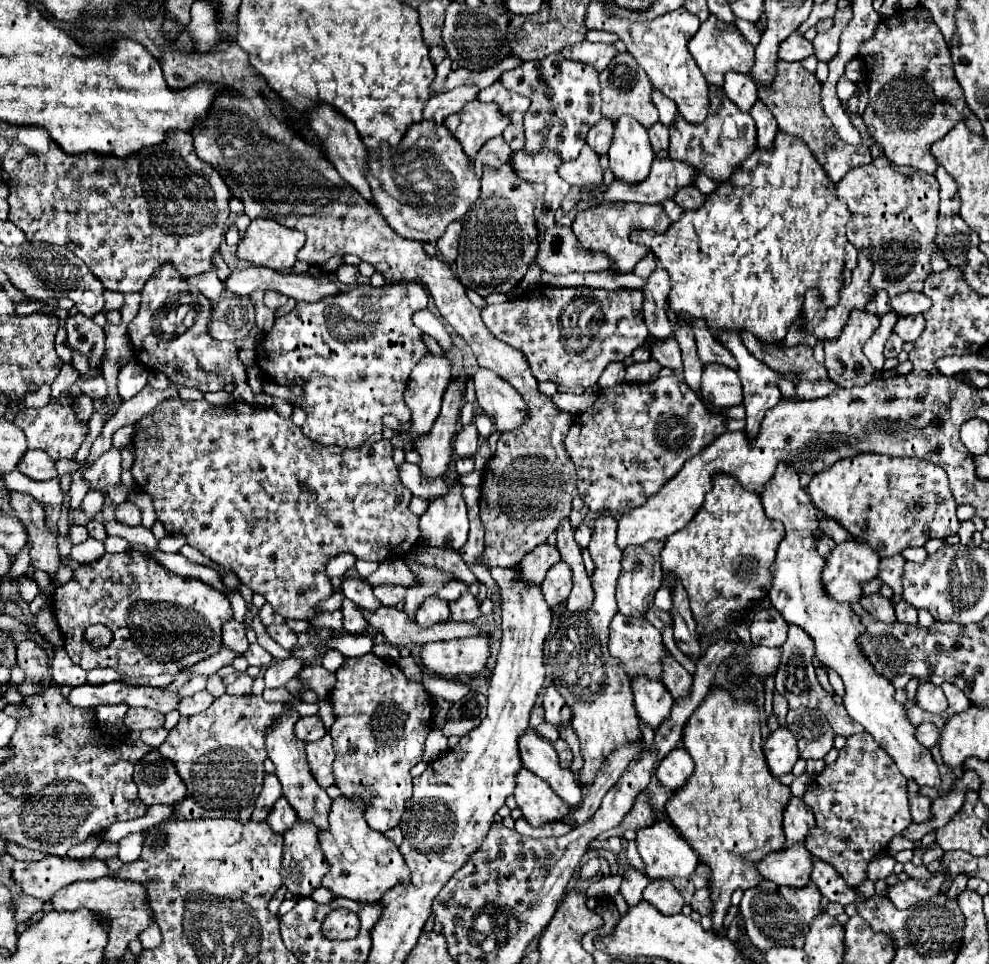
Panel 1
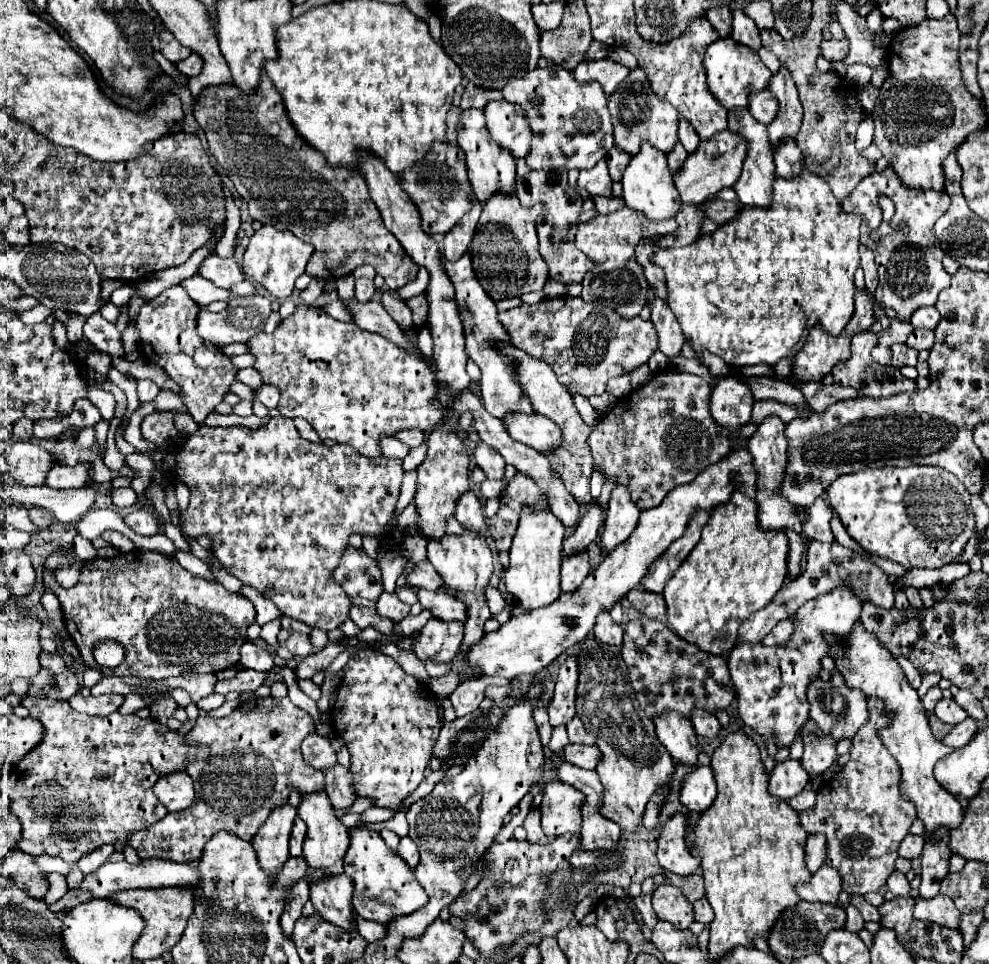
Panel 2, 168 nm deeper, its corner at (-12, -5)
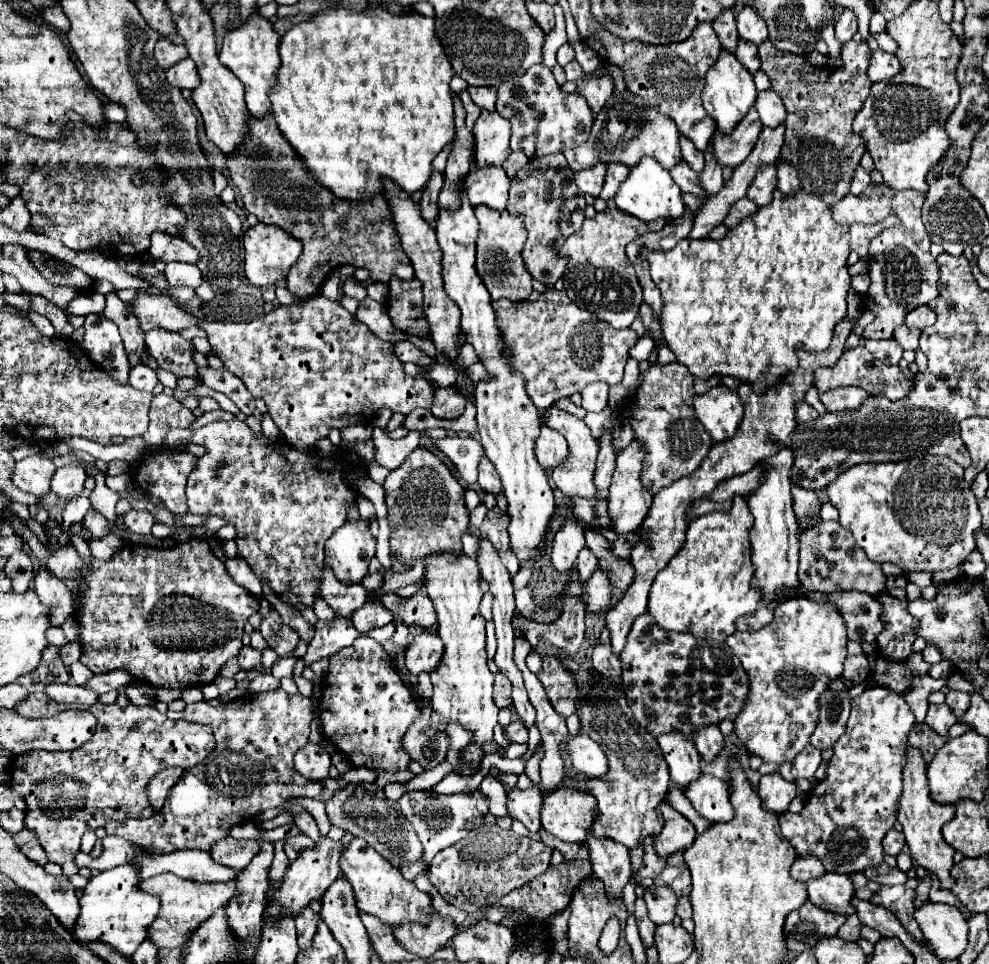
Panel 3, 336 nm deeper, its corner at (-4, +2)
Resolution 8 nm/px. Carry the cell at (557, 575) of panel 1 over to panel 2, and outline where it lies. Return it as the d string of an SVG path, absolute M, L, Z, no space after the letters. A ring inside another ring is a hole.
M580 552L574 556L568 556L562 564L562 592L574 592L584 576L588 576L590 564L588 564L588 552Z

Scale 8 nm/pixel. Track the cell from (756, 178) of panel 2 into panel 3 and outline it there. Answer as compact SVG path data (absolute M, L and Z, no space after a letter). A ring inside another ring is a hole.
M764 165L756 171L756 177L748 185L746 195L760 207L768 205L772 201L772 191L776 187L776 167L774 165Z

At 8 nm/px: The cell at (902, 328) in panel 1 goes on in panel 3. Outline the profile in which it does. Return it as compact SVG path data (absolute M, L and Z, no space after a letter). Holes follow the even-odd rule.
M900 325L900 329L896 329L894 339L902 345L902 349L918 349L918 339L920 339L920 329L912 329L908 325Z

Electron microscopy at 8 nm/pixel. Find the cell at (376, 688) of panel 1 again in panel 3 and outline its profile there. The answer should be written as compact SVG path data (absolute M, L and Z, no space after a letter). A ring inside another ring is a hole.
M358 637L356 645L350 645L348 649L340 649L336 657L330 657L330 671L326 675L322 699L318 703L318 715L326 739L332 741L342 753L346 753L354 767L398 773L398 771L406 771L406 767L410 765L412 759L408 757L402 739L410 729L410 725L420 717L420 701L414 697L412 689L398 675L392 657L374 639Z

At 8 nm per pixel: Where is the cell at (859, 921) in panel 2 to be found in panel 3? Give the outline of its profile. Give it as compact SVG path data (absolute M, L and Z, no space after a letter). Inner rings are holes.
M850 915L850 917L846 919L846 923L840 927L838 937L846 939L846 941L856 941L856 939L860 937L860 927L862 927L862 923L858 921L858 917L856 917L856 915Z

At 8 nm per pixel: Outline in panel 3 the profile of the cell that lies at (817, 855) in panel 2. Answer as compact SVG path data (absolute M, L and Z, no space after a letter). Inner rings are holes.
M816 855L798 857L792 865L792 877L798 881L808 881L810 877L820 877L822 873L824 873L824 867Z

